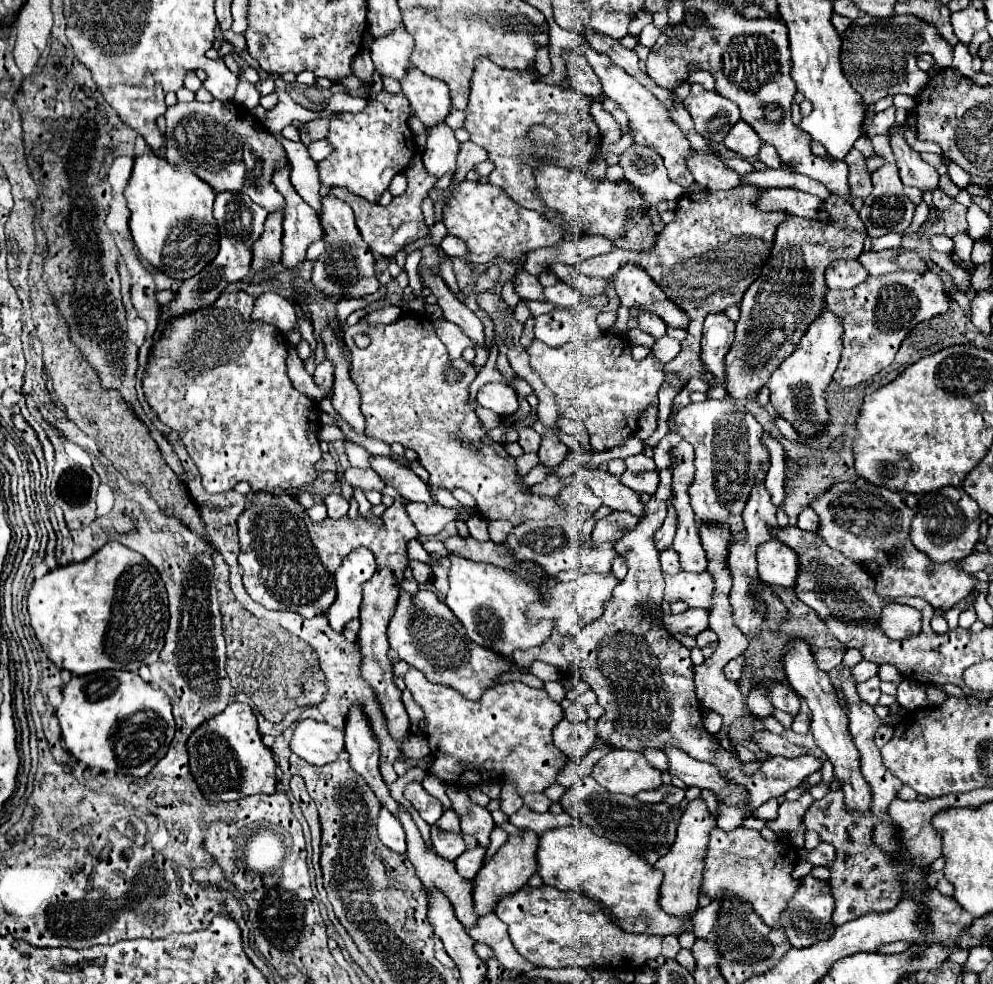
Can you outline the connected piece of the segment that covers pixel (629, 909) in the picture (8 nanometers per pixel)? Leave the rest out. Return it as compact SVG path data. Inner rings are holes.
M558 827L540 835L538 849L538 873L546 885L560 891L580 891L588 899L596 901L616 923L628 933L646 935L682 935L694 923L694 913L676 917L664 913L658 905L662 871L642 861L634 851L622 843L614 843L606 837L598 837L590 827Z

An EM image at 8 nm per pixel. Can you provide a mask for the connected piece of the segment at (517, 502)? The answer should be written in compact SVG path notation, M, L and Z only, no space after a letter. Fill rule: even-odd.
M402 313L390 325L374 325L370 327L364 319L354 325L346 327L344 343L352 355L352 369L350 377L356 381L360 397L362 397L362 413L366 417L366 433L370 437L382 439L386 443L402 443L406 449L414 449L418 453L420 465L430 473L430 485L446 487L446 489L464 489L474 495L476 509L488 521L506 519L512 525L520 525L526 519L548 519L548 517L562 517L562 509L556 503L556 497L540 497L530 493L530 487L520 483L516 473L516 457L508 455L502 443L494 443L488 439L488 431L482 427L482 421L474 413L470 405L470 383L476 377L476 369L464 361L454 361L454 367L462 373L458 383L446 381L446 367L450 363L446 345L438 339L432 321L424 313ZM364 333L370 337L370 345L366 349L358 349L354 343L354 335Z

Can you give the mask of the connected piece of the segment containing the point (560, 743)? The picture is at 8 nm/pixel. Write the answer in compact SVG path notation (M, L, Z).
M562 719L554 727L554 745L562 749L570 761L586 755L594 747L596 737L596 731L586 727L586 723L572 723L568 719Z

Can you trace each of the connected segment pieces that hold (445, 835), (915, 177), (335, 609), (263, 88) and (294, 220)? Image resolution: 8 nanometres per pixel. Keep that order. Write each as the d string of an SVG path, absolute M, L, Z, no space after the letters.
M432 825L430 829L432 829L432 845L438 855L442 855L450 861L456 861L456 857L466 851L466 845L464 845L464 839L460 833L442 831L438 825Z
M892 127L888 135L892 137L892 151L900 169L902 183L918 187L922 191L934 191L938 187L938 173L932 165L922 161L916 151L908 147L908 143L904 141L904 129Z
M358 547L346 557L342 569L338 569L336 573L338 595L328 609L328 619L334 631L342 631L350 619L358 617L362 603L362 585L374 575L376 567L378 565L374 553L366 547Z
M272 73L266 80L256 83L256 88L260 92L261 96L268 95L274 92L275 82L273 79L278 79L279 76L280 75L278 73Z
M290 165L272 173L272 183L284 197L284 237L282 237L282 267L294 269L306 259L306 249L322 237L318 213L298 195L290 183Z

